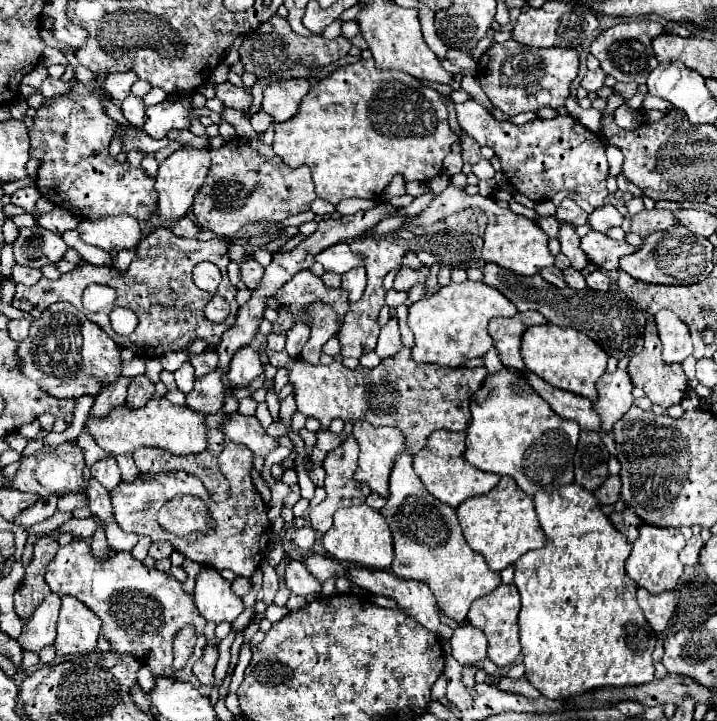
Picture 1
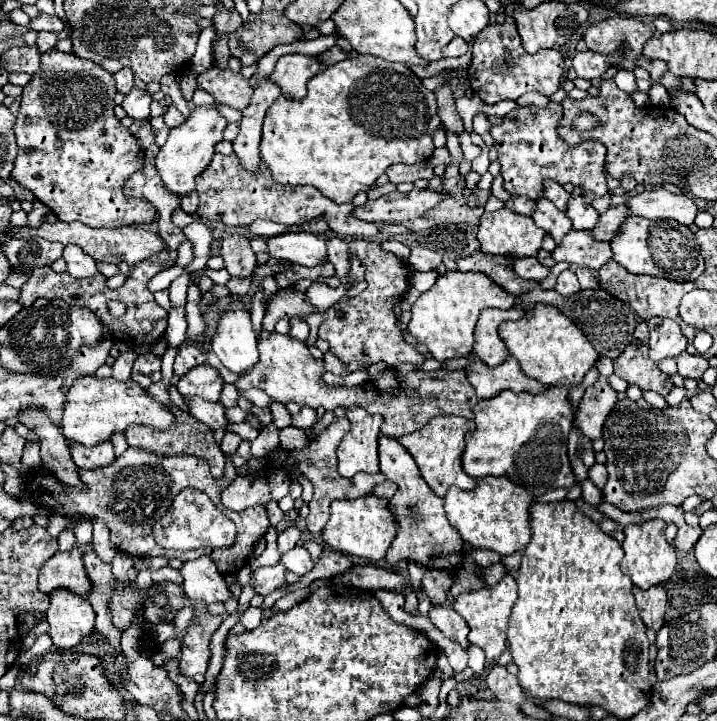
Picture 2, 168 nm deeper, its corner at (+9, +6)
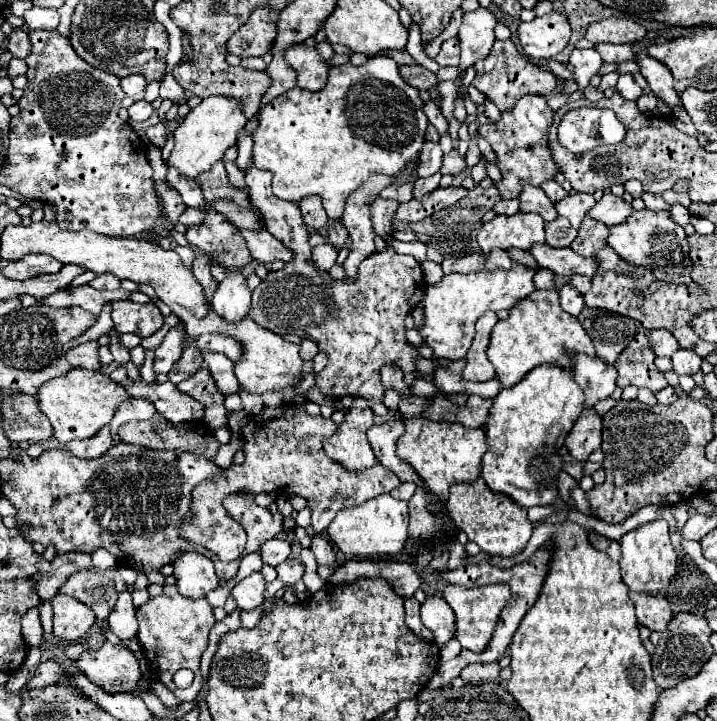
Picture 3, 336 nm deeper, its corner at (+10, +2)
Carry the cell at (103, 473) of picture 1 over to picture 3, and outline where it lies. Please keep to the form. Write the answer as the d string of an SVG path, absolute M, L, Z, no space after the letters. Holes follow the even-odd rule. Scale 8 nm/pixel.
M108 424L96 436L92 436L90 440L74 440L74 442L66 444L66 448L78 458L102 456L104 452L108 452L110 446L112 446L112 434L110 434L110 426Z

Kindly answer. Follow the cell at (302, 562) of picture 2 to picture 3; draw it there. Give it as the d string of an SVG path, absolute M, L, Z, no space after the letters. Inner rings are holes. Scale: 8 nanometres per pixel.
M288 558L280 566L276 566L276 572L278 572L278 578L284 582L284 586L294 586L304 574L304 564L300 560Z

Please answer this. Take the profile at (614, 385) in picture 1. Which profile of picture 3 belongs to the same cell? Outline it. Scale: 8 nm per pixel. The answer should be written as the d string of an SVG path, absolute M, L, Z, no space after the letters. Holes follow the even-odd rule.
M586 408L580 420L570 430L570 434L566 436L564 444L576 460L586 462L588 456L600 448L600 434L602 434L602 418L592 408Z

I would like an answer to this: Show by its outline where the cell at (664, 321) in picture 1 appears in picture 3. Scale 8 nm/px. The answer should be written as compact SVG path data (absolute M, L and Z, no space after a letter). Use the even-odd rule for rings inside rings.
M652 330L650 332L650 346L656 356L672 356L680 348L668 330Z

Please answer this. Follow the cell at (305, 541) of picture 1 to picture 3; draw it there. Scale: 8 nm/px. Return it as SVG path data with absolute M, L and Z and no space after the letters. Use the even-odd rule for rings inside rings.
M272 538L268 542L264 542L260 546L260 556L262 556L262 562L268 564L268 566L278 566L282 564L286 558L290 558L292 554L292 548L286 540L278 540L278 538Z

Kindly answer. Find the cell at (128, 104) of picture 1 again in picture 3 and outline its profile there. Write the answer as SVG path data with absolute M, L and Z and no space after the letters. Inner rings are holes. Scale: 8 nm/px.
M146 100L134 102L134 104L128 108L128 114L130 114L130 118L132 118L132 120L136 120L136 122L148 120L148 118L152 116L152 112L154 112L154 108L152 108L152 104L150 104L150 102L146 102Z

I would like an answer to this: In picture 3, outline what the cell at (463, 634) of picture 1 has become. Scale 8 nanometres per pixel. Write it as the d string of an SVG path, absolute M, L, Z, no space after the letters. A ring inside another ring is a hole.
M428 596L420 606L420 616L422 624L434 632L434 642L438 646L444 646L454 638L456 624L452 620L452 608L448 608L440 596Z

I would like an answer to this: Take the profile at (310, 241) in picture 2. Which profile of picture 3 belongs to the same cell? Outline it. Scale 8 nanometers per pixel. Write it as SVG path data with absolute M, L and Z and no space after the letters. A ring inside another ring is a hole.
M240 232L240 236L246 240L246 248L250 250L250 256L262 264L274 262L274 260L292 260L292 252L270 232Z

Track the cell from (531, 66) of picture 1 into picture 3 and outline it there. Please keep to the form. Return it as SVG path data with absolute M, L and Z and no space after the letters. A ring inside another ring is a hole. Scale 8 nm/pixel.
M496 40L492 46L492 52L484 60L478 60L474 68L476 68L476 78L472 80L472 86L484 92L500 110L512 108L512 104L516 104L516 100L520 100L520 96L526 96L526 94L546 96L554 92L558 84L552 72L532 64L526 56L522 56L512 40L504 40L504 42Z

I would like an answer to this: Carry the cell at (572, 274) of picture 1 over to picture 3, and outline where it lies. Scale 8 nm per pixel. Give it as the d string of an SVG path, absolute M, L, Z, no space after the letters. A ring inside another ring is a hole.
M566 284L562 290L560 290L560 304L562 308L572 314L572 316L578 316L582 310L584 310L584 296L572 288L570 284Z

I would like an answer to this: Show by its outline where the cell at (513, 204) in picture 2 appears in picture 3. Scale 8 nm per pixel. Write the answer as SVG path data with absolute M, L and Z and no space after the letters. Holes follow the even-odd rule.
M500 200L494 206L494 212L496 214L514 214L514 212L518 212L518 200Z

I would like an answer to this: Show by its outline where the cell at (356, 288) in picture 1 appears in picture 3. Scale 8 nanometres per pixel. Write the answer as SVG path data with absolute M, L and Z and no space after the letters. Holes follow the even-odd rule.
M340 220L332 222L328 226L328 242L334 246L334 248L344 248L346 246L346 238L348 238L348 230L344 228L344 224Z

